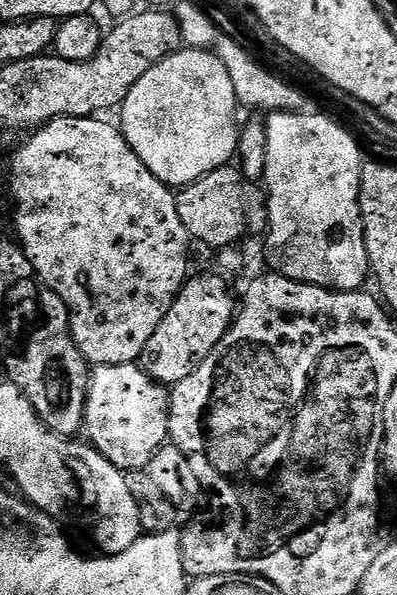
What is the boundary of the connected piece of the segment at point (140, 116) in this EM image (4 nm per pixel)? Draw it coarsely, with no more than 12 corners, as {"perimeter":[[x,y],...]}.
{"perimeter":[[180,48],[123,100],[123,138],[161,183],[239,151],[235,84]]}

